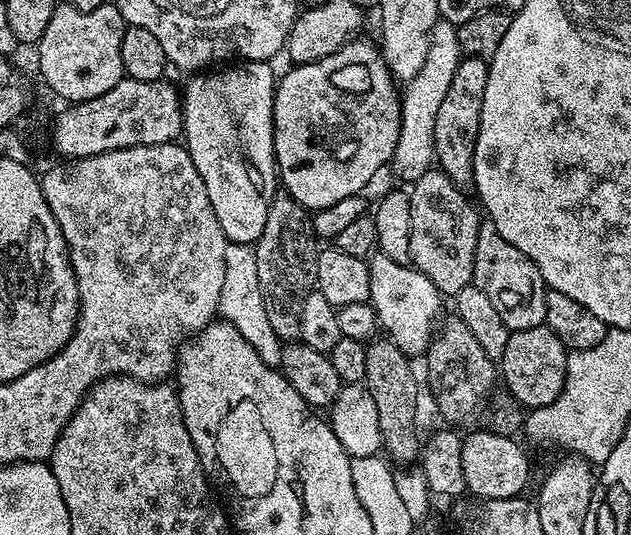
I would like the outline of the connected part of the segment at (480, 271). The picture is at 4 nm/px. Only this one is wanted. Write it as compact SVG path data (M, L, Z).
M483 221L476 236L476 254L474 256L473 285L488 296L488 301L496 307L500 320L504 320L507 328L523 330L543 325L546 320L547 284L540 276L540 268L520 252L520 248L508 244L500 232L496 232L496 224Z

